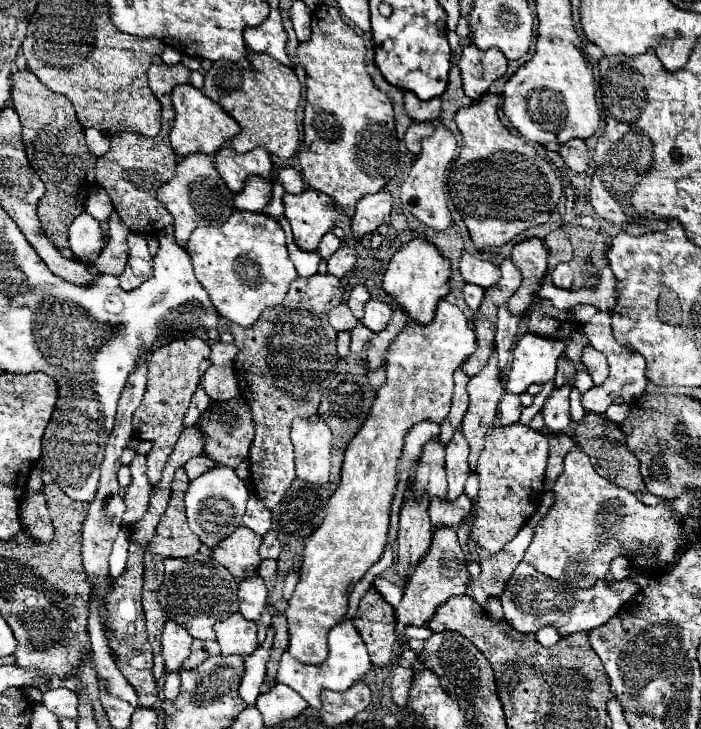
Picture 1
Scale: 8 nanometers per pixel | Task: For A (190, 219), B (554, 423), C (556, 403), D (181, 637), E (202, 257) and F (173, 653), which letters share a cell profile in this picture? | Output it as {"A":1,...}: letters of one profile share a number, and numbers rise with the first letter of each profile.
{"A":1,"B":2,"C":2,"D":3,"E":4,"F":3}

